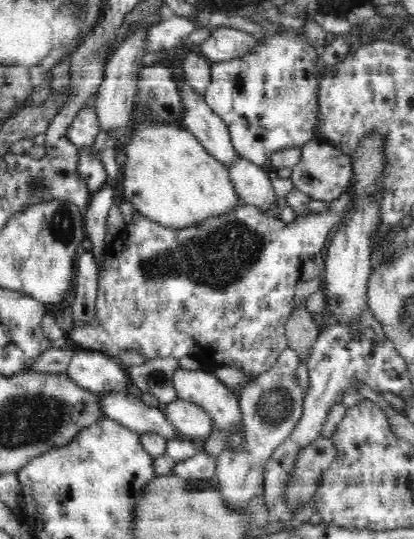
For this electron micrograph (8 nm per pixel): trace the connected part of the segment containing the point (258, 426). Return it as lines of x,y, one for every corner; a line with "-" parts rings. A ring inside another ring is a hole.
291,348
284,349
277,358
275,365
261,373
256,379
247,383
237,391
239,407
243,414
243,427
245,430
245,449
243,451
231,451
223,449
222,453
216,457
216,468
213,479
217,481
216,490
221,494
225,504
231,510
245,509
256,495
264,493
264,467
271,454
293,433
295,426
301,419
304,408
304,393
299,386
299,379
296,375
297,365
299,365
299,354

